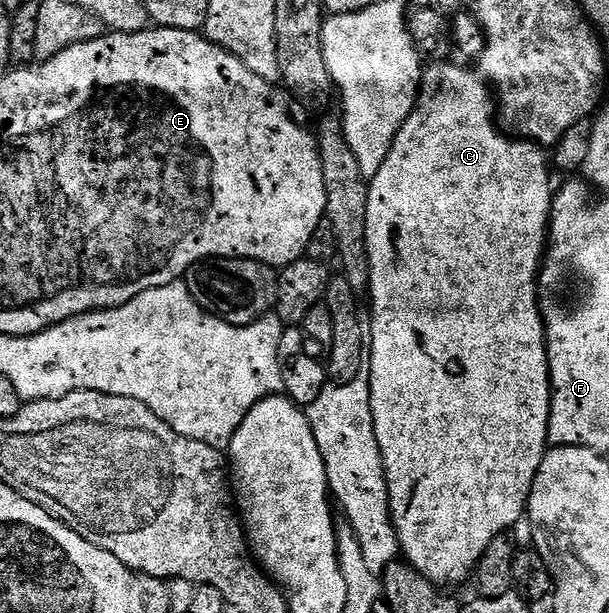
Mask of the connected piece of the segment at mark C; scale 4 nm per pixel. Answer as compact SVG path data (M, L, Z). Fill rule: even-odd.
M440 62L423 71L416 107L402 124L398 136L394 136L386 164L382 164L370 179L366 204L366 244L372 294L372 330L370 326L370 353L366 365L370 368L374 432L377 433L388 481L388 507L400 541L400 554L422 572L422 576L441 588L452 588L448 586L456 586L467 578L469 581L480 563L482 552L490 548L499 534L511 531L512 525L525 517L536 473L550 446L548 417L552 411L552 383L548 377L548 343L544 340L544 321L540 315L538 275L552 216L552 174L544 155L547 153L537 143L509 136L498 129L494 121L493 91L489 83L475 69L472 70Z

